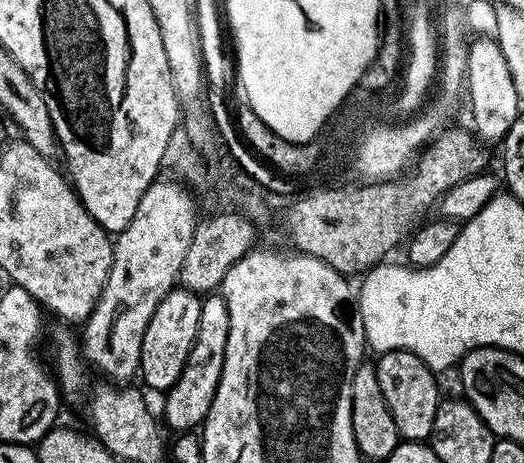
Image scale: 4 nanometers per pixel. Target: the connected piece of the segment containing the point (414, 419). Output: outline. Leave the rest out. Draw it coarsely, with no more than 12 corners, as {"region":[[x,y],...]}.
{"region":[[386,350],[379,388],[406,442],[433,436],[438,375]]}

